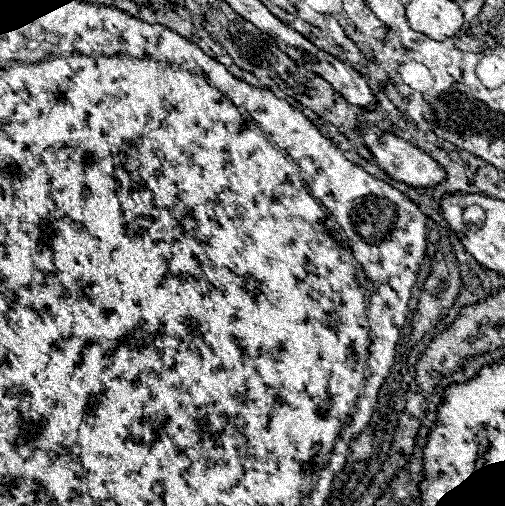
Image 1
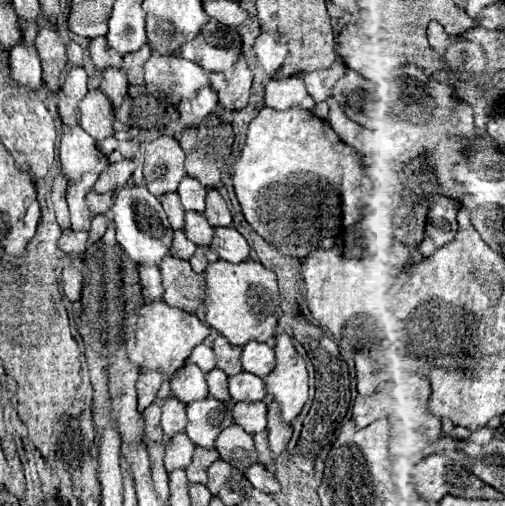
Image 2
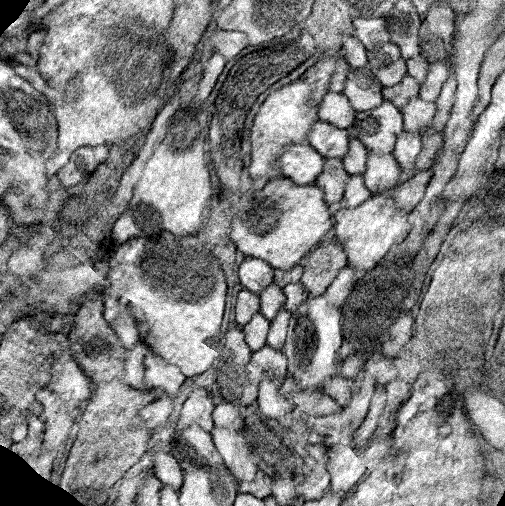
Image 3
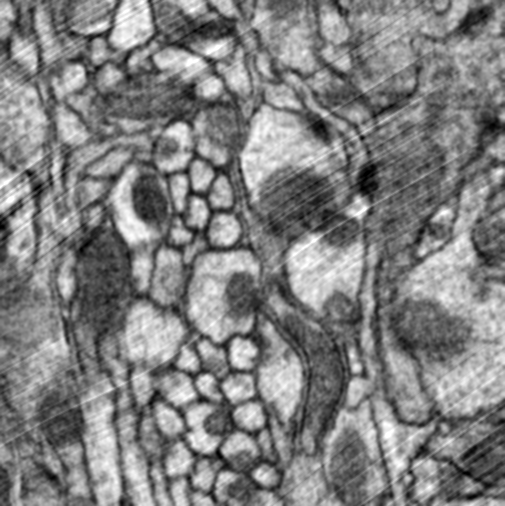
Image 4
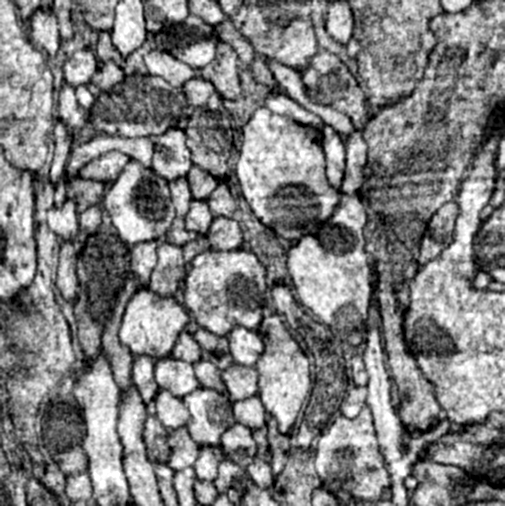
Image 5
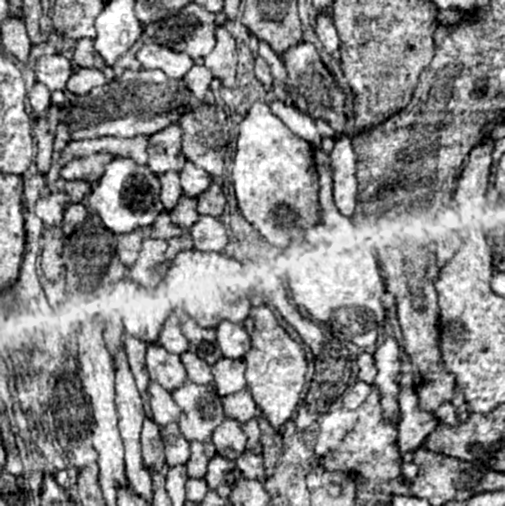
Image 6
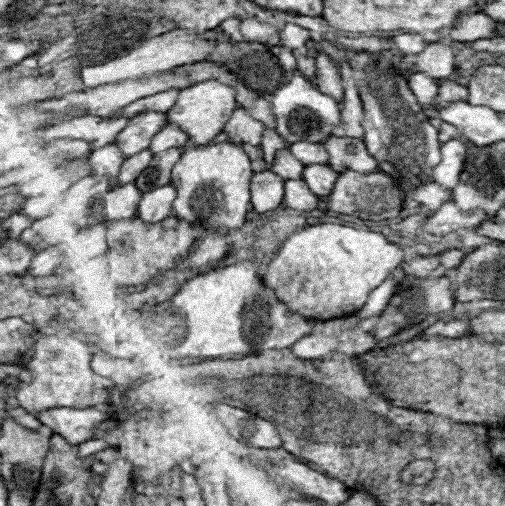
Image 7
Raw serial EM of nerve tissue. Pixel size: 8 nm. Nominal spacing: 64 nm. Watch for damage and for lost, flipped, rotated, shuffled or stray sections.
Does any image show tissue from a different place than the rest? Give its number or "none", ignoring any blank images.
1

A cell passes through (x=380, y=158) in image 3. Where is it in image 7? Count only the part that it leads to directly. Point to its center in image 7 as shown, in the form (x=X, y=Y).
(x=135, y=135)

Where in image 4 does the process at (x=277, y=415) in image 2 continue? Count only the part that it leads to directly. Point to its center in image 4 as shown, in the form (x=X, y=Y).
(x=283, y=439)

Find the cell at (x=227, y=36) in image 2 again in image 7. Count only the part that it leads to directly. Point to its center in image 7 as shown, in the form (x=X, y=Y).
(x=480, y=188)

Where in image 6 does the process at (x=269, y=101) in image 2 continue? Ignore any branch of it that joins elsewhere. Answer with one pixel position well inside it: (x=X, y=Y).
(x=292, y=119)

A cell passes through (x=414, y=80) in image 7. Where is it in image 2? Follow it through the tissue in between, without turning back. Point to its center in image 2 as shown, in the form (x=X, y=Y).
(x=115, y=82)

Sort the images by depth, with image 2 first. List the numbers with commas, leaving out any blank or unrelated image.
2, 3, 4, 5, 6, 7

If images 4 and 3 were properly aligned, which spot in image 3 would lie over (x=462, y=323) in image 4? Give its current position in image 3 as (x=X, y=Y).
(x=106, y=56)

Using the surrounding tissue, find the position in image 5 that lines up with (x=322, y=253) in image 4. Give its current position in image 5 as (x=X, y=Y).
(x=327, y=263)

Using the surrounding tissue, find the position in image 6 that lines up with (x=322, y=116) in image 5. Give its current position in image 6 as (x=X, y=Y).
(x=313, y=122)

